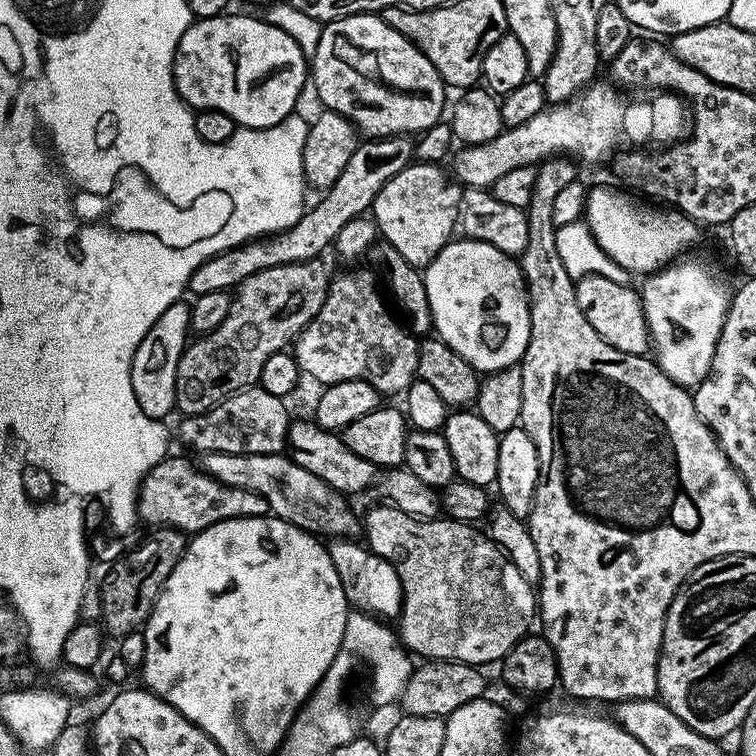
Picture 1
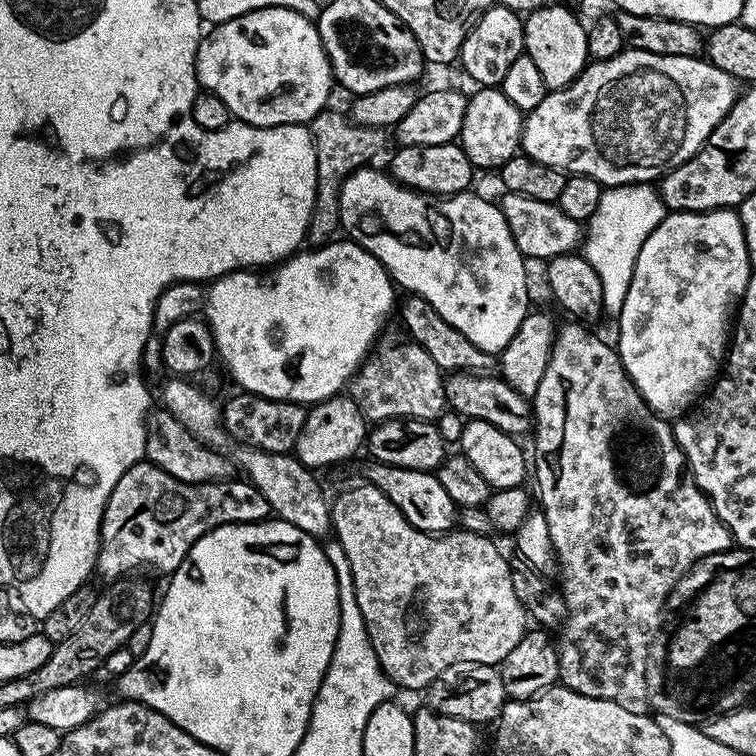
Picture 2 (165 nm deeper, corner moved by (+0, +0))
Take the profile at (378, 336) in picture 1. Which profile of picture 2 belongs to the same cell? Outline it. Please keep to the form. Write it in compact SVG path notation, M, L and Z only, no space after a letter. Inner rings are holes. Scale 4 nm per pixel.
M384 334L377 339L373 349L368 353L360 369L350 381L350 395L352 401L362 410L364 419L369 422L379 422L382 420L430 420L438 421L440 416L446 411L446 401L444 398L445 373L440 371L438 362L422 350L422 346L411 338L399 340L396 336Z

